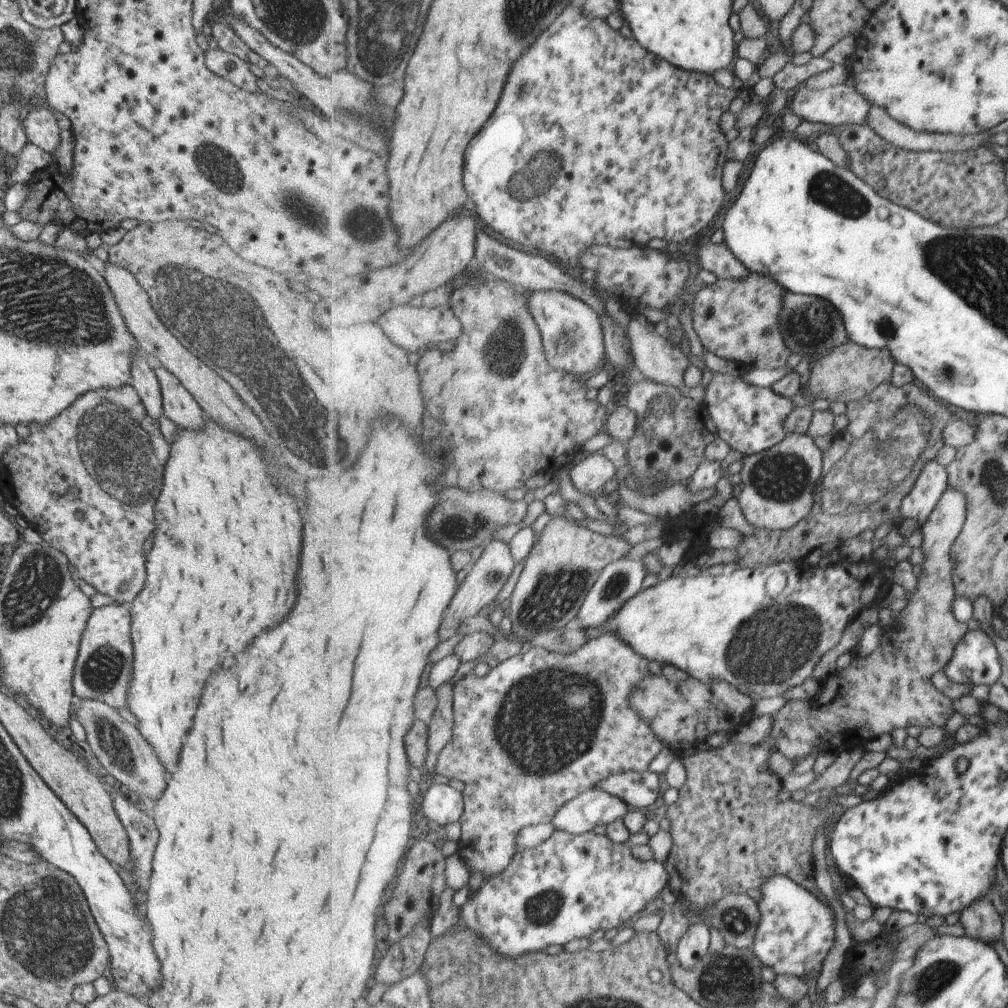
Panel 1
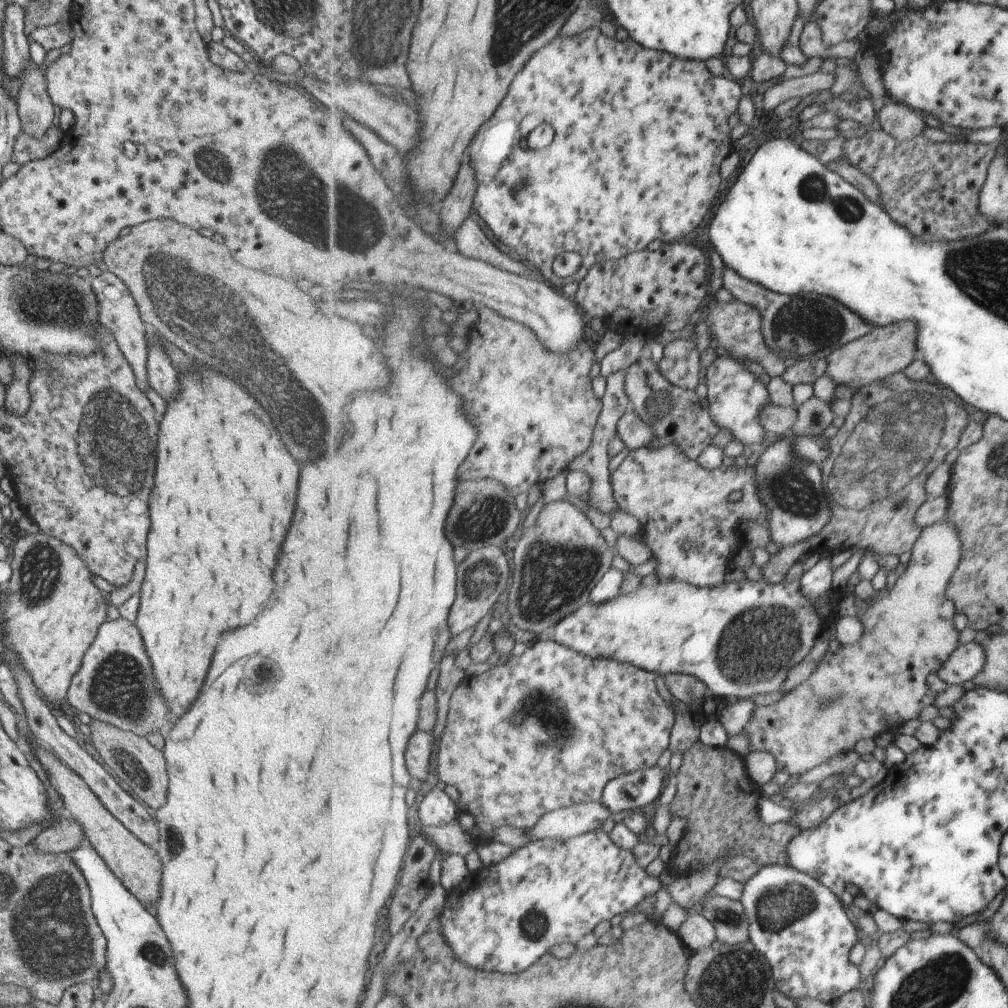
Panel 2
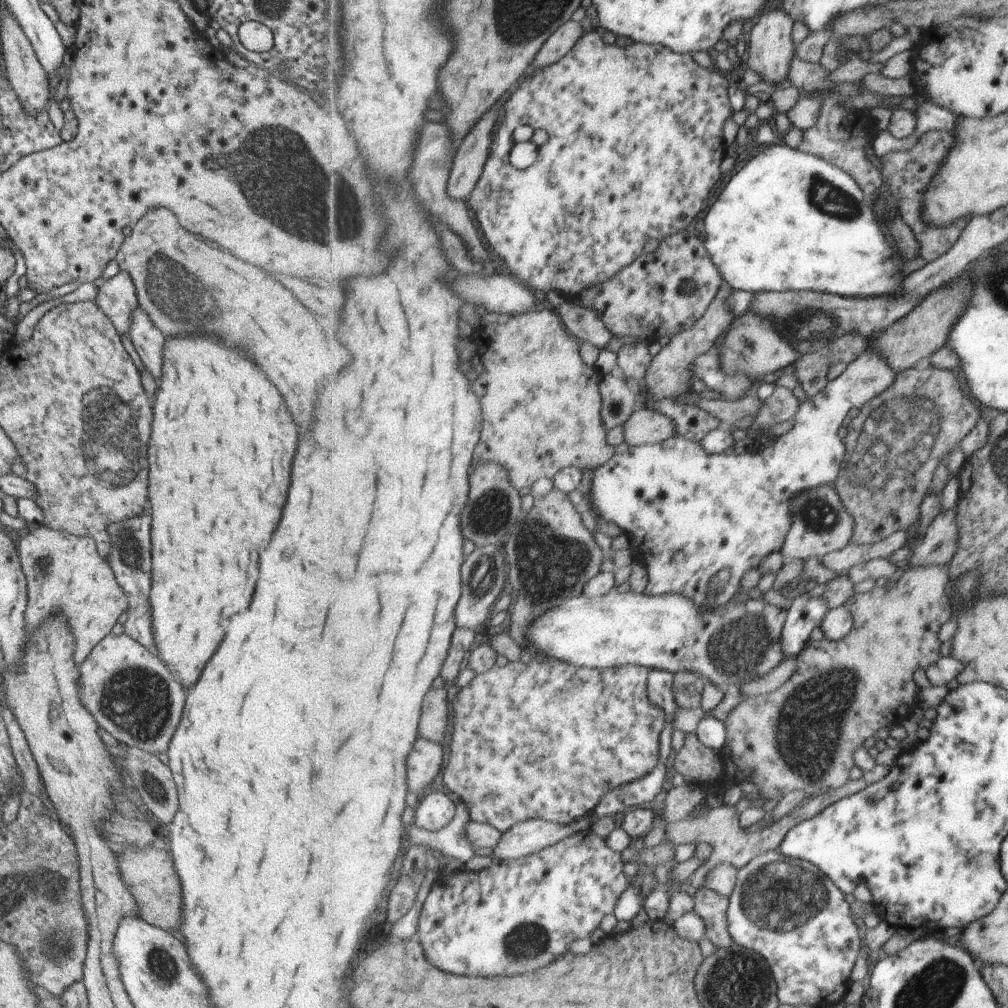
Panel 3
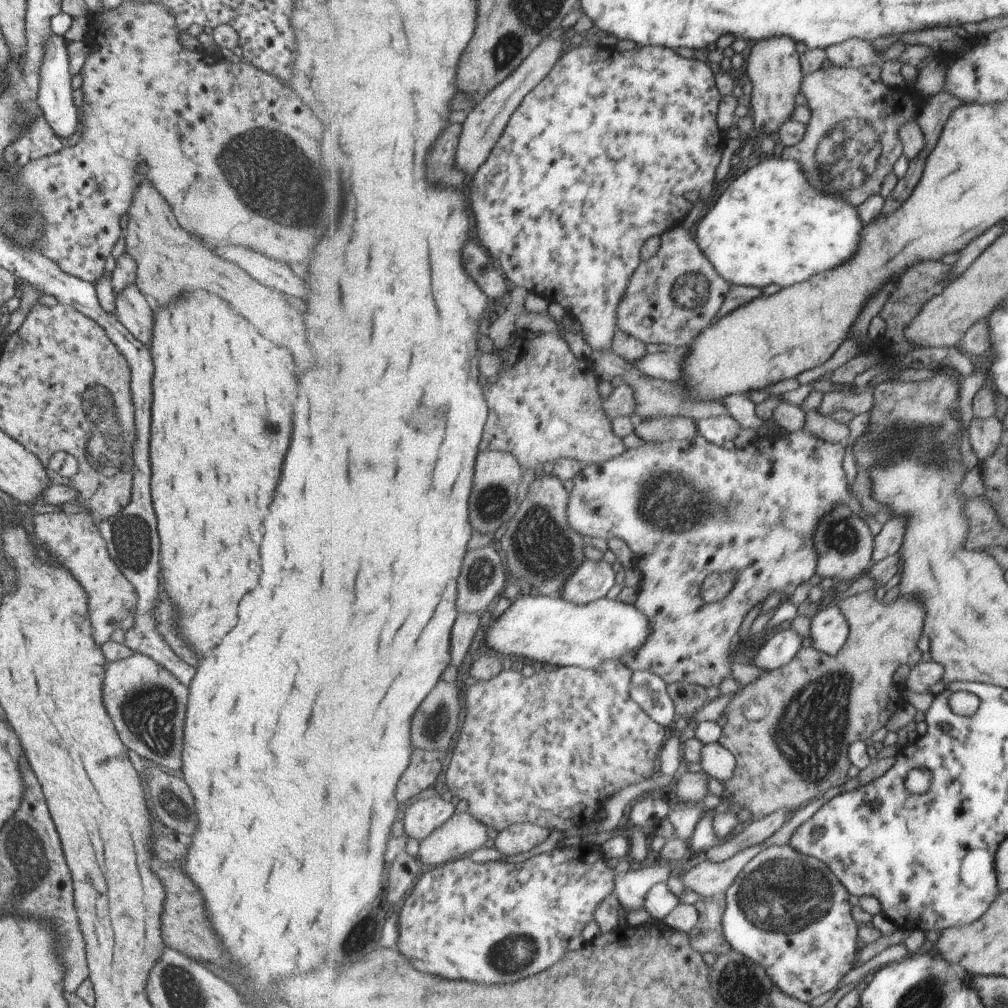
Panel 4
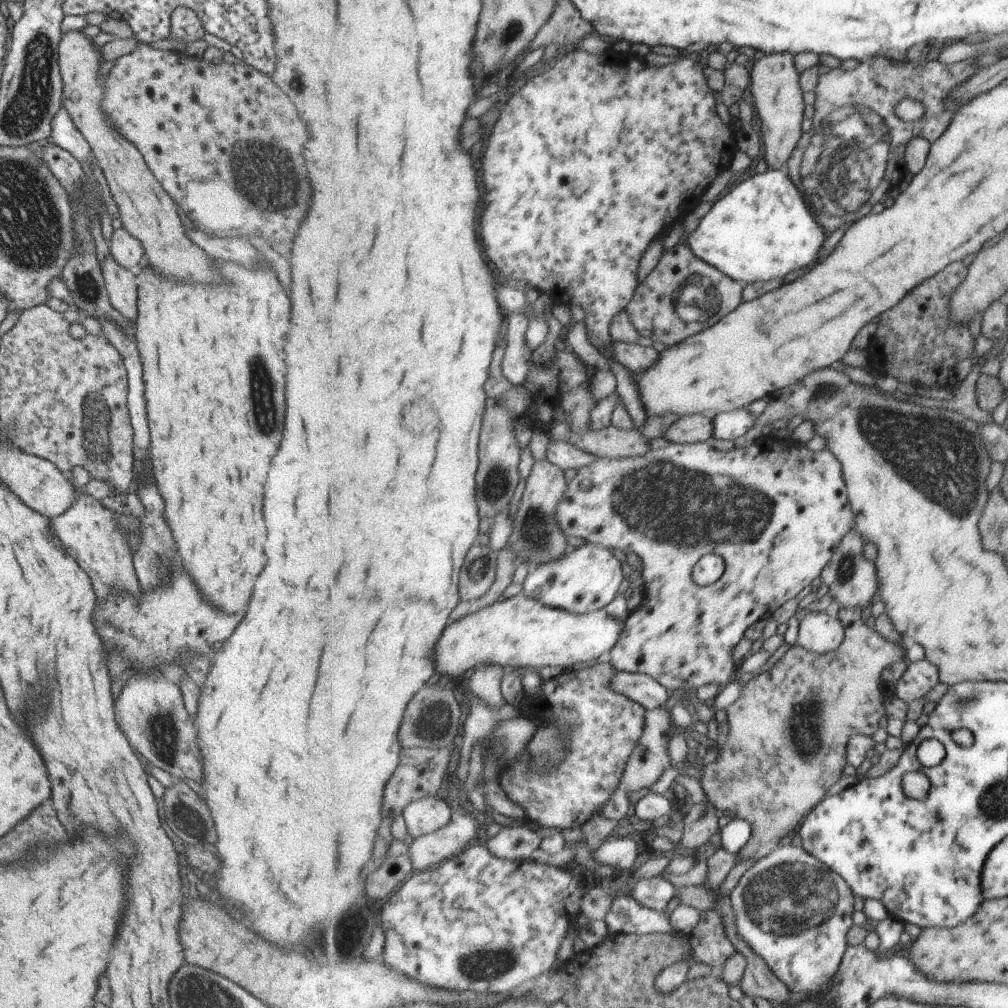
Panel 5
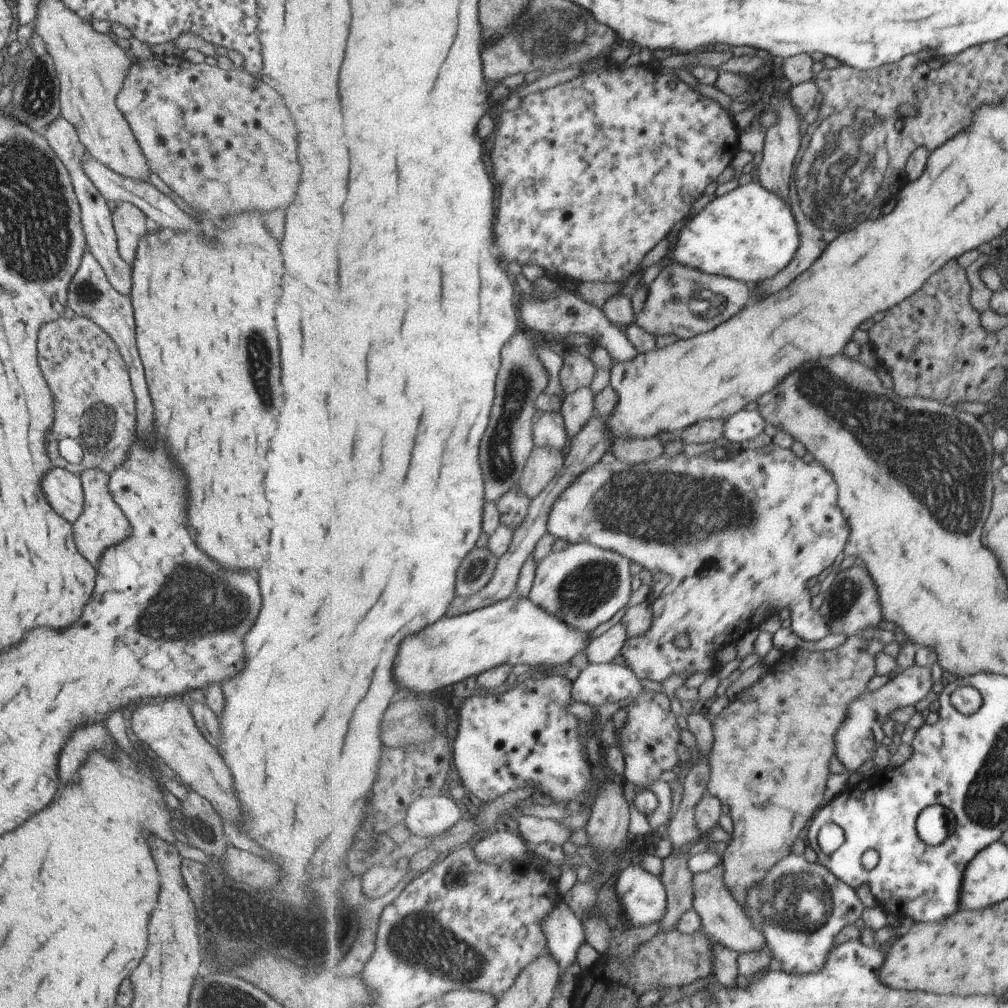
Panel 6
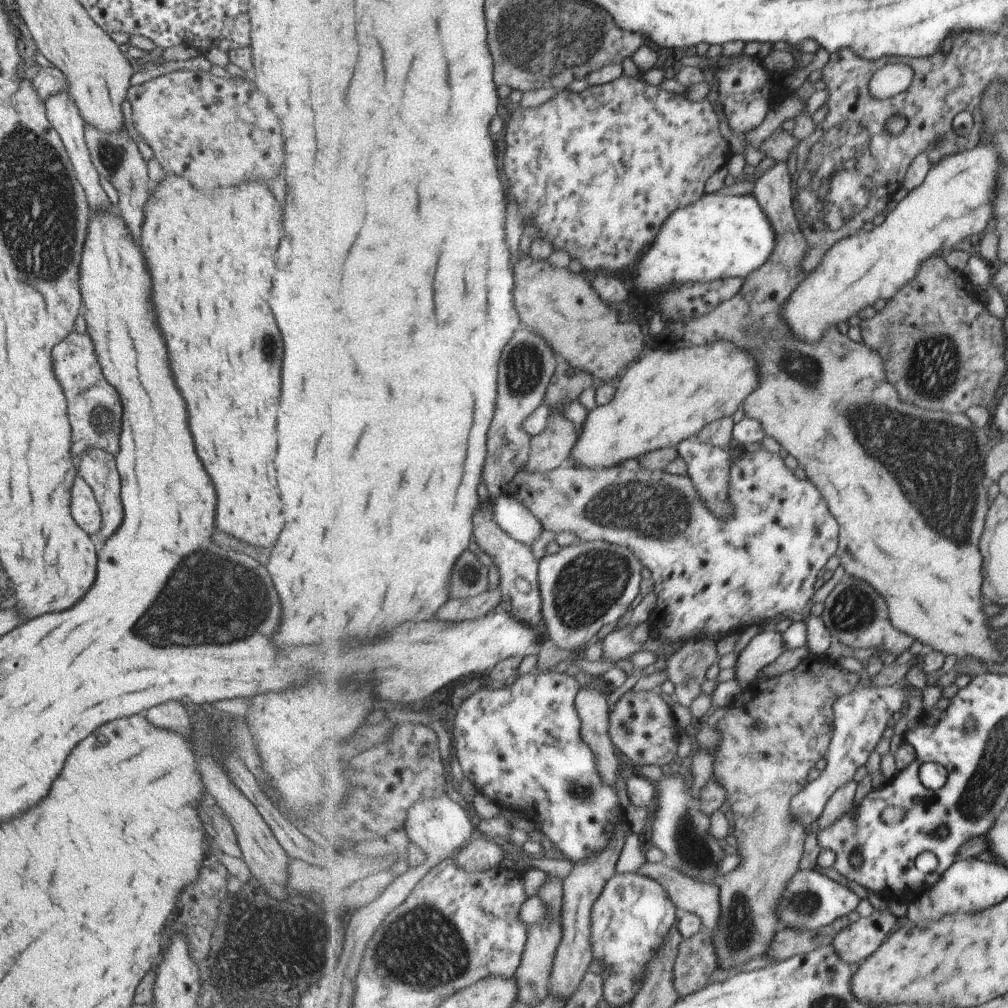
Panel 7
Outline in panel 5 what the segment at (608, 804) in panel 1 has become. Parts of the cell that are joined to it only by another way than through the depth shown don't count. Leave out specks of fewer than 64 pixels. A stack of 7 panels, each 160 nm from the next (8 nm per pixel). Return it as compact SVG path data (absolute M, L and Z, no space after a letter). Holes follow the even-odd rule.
M522 822L505 828L487 842L487 848L497 857L512 862L527 861L543 840L532 828Z

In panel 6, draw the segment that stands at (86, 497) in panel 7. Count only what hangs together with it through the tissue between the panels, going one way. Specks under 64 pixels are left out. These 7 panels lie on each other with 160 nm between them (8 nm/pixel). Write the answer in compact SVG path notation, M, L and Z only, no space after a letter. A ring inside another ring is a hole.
M58 467L47 470L39 480L39 492L51 511L66 522L73 523L84 510L78 474Z

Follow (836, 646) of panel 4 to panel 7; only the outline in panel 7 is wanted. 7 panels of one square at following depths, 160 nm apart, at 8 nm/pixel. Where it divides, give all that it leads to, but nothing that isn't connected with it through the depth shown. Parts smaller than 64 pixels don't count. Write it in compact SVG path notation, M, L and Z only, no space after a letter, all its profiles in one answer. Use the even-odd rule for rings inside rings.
M761 448L755 453L745 453L739 457L732 464L731 480L730 480L730 501L736 506L734 517L729 521L722 521L718 519L700 499L696 488L694 487L691 477L680 477L679 475L672 475L669 472L661 471L647 471L640 469L638 471L627 470L625 468L611 468L611 470L595 471L594 469L577 469L569 464L563 464L559 468L550 470L543 474L539 471L528 471L523 468L517 475L514 476L512 482L509 484L507 492L522 502L537 518L543 523L544 530L551 530L553 532L573 532L581 541L607 541L618 545L630 548L643 562L642 565L648 568L654 580L655 594L661 593L661 602L659 604L669 604L667 608L671 610L671 614L664 614L661 618L661 624L658 626L660 635L658 638L664 640L668 644L668 648L663 651L658 651L658 657L668 659L669 654L675 650L677 644L681 642L689 642L695 636L725 636L731 630L745 630L751 625L758 625L765 618L773 618L777 614L785 614L785 612L801 613L802 620L805 620L808 626L808 644L807 647L811 654L824 655L829 646L831 646L832 632L827 628L823 618L813 617L809 614L811 606L809 600L815 594L815 582L817 576L821 572L821 568L825 568L825 564L829 562L835 552L837 552L837 544L839 544L839 524L833 518L833 514L829 512L823 494L809 482L809 480L799 480L793 470L785 466L785 460L779 456L778 453L771 453Z

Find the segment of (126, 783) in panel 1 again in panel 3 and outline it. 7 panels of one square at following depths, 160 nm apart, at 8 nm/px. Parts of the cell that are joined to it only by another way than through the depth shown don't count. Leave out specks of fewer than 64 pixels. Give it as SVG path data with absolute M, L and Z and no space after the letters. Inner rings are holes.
M135 747L127 748L126 758L119 759L122 772L150 814L159 822L169 824L177 812L177 794L169 768L156 755Z

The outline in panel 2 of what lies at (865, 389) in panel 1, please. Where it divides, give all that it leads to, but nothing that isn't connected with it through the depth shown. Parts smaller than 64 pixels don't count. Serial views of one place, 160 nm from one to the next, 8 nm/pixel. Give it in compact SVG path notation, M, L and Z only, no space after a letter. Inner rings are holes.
M907 320L907 324L879 327L835 350L827 359L827 369L824 374L834 380L836 387L851 385L857 392L875 381L889 379L898 372L905 372L920 354L918 352L918 331L919 326L915 324L915 320Z

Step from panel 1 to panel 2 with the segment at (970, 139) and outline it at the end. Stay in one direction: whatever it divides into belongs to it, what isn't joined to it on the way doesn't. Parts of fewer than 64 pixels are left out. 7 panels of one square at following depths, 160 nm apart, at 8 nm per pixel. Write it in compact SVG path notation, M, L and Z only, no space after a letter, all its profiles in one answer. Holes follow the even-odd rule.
M887 103L879 112L879 123L881 130L903 142L921 135L925 128L923 116L903 103Z

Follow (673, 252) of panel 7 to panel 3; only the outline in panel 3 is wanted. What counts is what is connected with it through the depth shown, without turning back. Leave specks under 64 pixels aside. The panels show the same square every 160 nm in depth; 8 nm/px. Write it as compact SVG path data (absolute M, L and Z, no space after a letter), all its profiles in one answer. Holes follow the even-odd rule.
M769 144L765 150L755 155L740 171L733 175L721 191L719 200L713 203L713 208L708 210L704 218L704 230L706 232L706 247L711 253L715 264L723 273L725 282L729 283L736 290L752 291L760 293L765 291L787 292L787 290L823 290L843 296L879 296L879 294L902 295L902 288L905 287L905 278L901 274L901 256L895 258L895 250L887 242L883 230L868 197L858 182L847 174L842 168L837 168L825 159L804 153L789 146Z

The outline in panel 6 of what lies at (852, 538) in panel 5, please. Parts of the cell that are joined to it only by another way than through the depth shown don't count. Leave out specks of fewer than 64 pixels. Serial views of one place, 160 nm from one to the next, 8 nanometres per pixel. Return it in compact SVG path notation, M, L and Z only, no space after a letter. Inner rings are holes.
M857 566L837 573L834 585L827 590L819 611L827 621L831 634L844 634L848 638L861 636L869 628L872 628L875 633L879 629L879 624L883 622L883 608L881 608L877 586L871 574L867 578L867 570Z

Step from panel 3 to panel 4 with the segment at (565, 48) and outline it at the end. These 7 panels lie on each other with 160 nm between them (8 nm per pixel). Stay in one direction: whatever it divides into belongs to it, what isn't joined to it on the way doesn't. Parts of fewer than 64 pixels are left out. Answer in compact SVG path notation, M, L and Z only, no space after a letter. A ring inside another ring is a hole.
M545 39L525 59L525 62L513 71L499 86L496 86L483 98L483 102L469 114L469 120L465 122L465 130L461 136L459 152L457 152L457 164L461 170L467 170L475 174L489 158L491 151L507 128L511 115L521 106L527 94L529 94L542 80L553 70L563 52L563 39Z

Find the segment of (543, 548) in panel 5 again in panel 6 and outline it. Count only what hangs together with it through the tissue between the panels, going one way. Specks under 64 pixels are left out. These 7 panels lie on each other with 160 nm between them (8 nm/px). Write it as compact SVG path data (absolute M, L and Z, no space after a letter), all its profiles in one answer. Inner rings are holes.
M536 446L524 468L521 488L535 498L557 476L565 464L566 456L557 447Z

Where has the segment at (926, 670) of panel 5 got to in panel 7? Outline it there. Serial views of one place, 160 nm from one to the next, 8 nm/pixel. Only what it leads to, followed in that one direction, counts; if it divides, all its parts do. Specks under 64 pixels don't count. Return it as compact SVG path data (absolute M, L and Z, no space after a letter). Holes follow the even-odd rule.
M900 682L891 685L890 687L871 687L871 686L859 686L849 694L842 696L841 699L837 700L834 704L833 710L835 711L835 722L834 722L834 738L831 741L829 751L827 752L828 762L826 767L822 770L820 777L806 784L797 795L794 796L793 802L791 802L791 808L793 808L794 816L800 821L800 823L805 828L815 827L815 824L818 818L823 814L825 807L831 797L842 787L845 786L848 782L851 782L857 774L857 770L861 766L867 764L871 752L877 748L877 744L881 742L883 738L883 732L889 724L889 720L896 718L895 714L901 710L903 702L907 700L907 697L910 696L904 688L899 685Z

